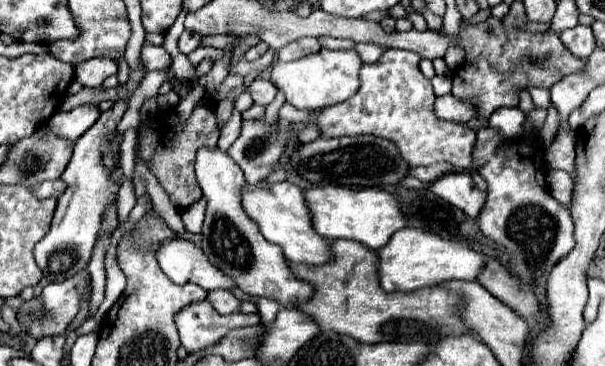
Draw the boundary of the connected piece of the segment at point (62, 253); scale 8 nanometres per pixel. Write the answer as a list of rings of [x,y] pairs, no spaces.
[[[120,96],[114,106],[100,114],[96,124],[82,134],[74,144],[74,154],[68,168],[62,174],[62,180],[68,184],[66,192],[58,198],[58,206],[52,218],[50,232],[34,246],[34,258],[38,268],[50,282],[64,282],[82,268],[88,266],[96,234],[100,230],[100,220],[104,208],[114,200],[118,184],[112,182],[110,170],[102,166],[102,148],[106,148],[106,138],[116,130],[116,124],[128,110],[130,96]]]

